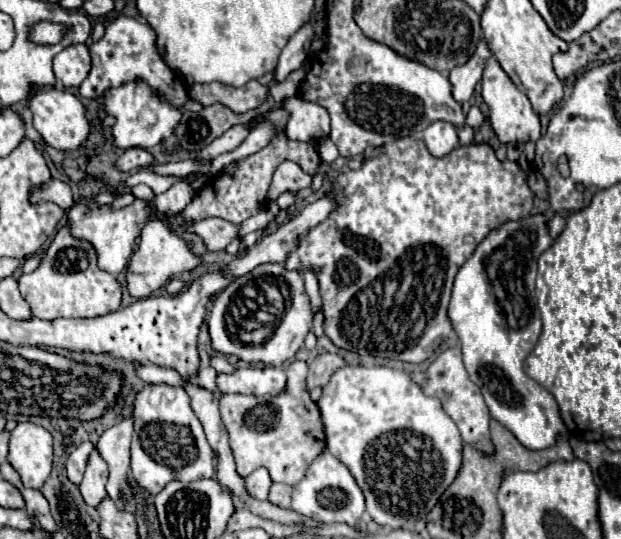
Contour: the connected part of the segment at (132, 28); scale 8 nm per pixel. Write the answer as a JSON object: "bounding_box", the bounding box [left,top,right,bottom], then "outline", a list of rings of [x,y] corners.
{"bounding_box":[78,16,188,108],"outline":[[[118,16],[106,28],[106,34],[98,42],[92,42],[88,50],[92,58],[92,70],[78,88],[82,96],[100,98],[108,88],[116,88],[132,80],[142,80],[152,88],[158,98],[170,102],[174,108],[184,108],[188,100],[188,90],[180,80],[174,80],[176,74],[164,64],[164,60],[156,52],[156,32],[152,32],[146,22]]]}

